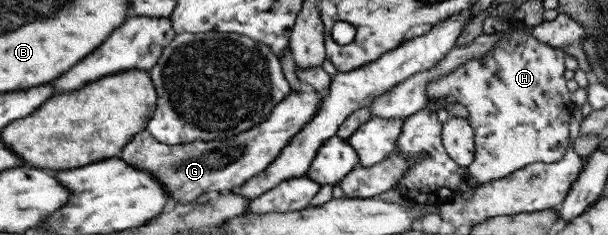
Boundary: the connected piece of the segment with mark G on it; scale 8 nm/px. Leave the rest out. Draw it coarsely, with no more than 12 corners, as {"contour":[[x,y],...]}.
{"contour":[[303,85],[268,119],[218,141],[166,145],[144,129],[118,155],[173,203],[232,192],[319,111]]}

